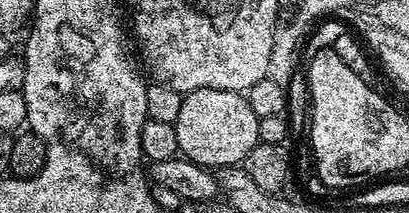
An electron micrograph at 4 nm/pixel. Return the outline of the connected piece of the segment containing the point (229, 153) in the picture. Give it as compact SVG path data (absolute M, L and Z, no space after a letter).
M203 88L184 96L182 111L175 122L180 156L183 159L192 160L209 170L223 170L247 161L250 150L254 150L254 146L260 143L258 134L260 119L256 117L254 110L250 110L247 95L240 93L239 96L236 92L239 91L228 88Z

